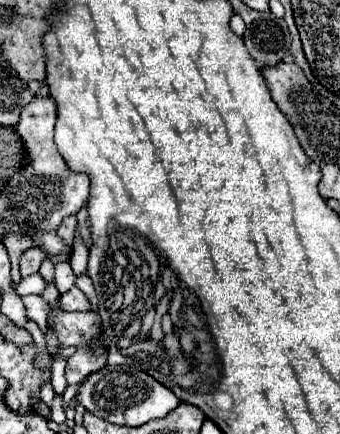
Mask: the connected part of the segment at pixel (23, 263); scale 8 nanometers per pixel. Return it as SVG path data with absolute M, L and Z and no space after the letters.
M28 249L26 253L22 253L22 257L20 257L20 273L22 273L22 277L34 275L40 269L44 259L46 259L46 253L42 249Z

